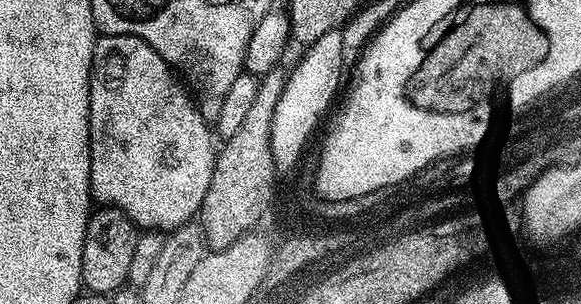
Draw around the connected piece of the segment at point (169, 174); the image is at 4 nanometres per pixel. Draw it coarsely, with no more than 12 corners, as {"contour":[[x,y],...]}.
{"contour":[[102,34],[91,193],[146,232],[200,212],[210,120],[147,41]]}

